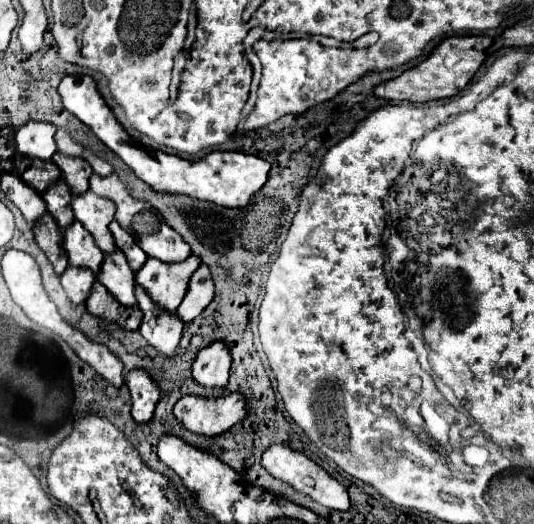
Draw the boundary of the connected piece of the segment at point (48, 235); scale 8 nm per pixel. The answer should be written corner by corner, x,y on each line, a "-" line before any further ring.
43,215
35,225
33,225
33,233
35,233
35,241
37,245
43,249
43,253
47,255
47,259
51,261
53,269
57,275
61,275
67,267
67,253
61,247
63,245
63,231
61,227
55,223
55,219
51,215

